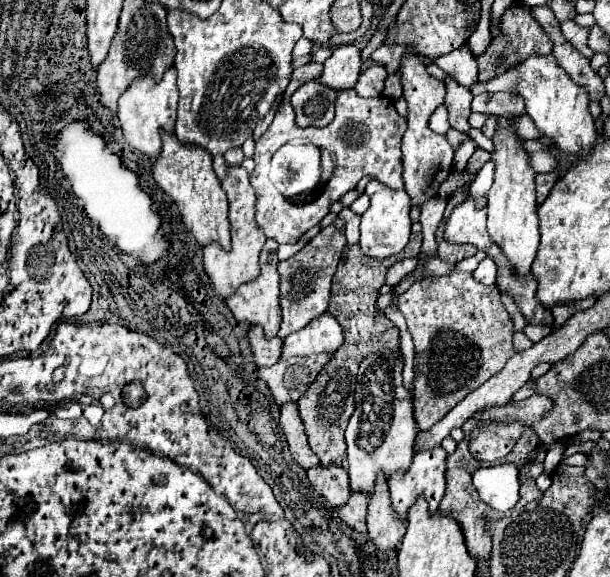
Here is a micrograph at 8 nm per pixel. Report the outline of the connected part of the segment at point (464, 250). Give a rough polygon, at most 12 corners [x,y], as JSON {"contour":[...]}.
{"contour":[[439,225],[437,253],[445,261],[457,263],[477,253],[473,245],[449,245],[443,241]]}

